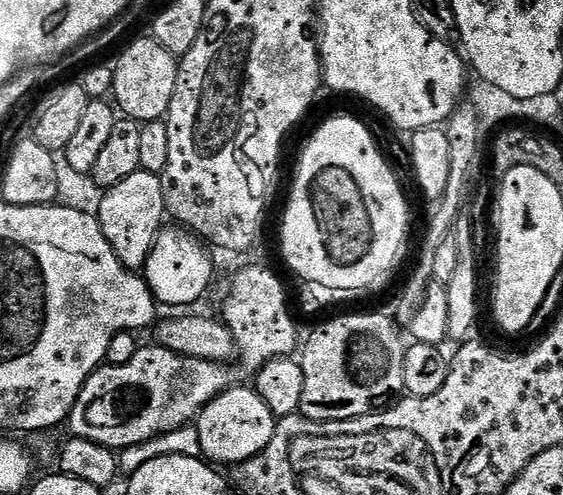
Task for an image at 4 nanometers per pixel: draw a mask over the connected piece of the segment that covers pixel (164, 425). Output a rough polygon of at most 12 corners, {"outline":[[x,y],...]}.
{"outline":[[141,346],[92,374],[75,438],[140,447],[233,386],[225,364]]}

